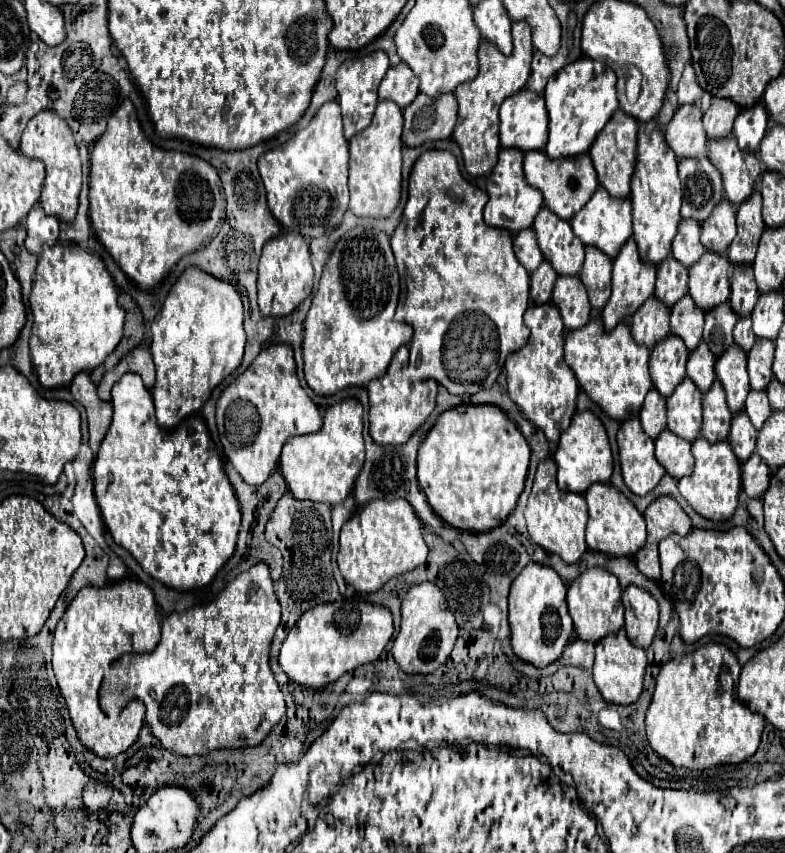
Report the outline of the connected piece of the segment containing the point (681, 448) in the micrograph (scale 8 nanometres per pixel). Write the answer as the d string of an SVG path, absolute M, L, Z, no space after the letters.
M664 430L656 438L656 458L672 478L682 478L692 472L694 456L690 452L690 442L678 438L670 430Z

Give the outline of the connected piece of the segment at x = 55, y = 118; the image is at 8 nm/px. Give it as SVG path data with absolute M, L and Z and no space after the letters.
M40 110L24 128L22 140L20 140L20 152L26 158L40 160L46 168L46 180L40 204L46 214L60 218L62 222L72 222L78 208L78 192L80 192L80 154L78 146L74 142L74 136L68 124L54 112L54 110Z

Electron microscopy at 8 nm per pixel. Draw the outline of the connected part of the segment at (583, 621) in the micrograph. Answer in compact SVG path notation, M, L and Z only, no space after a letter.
M590 568L582 572L576 582L568 586L566 594L568 610L574 620L574 630L580 640L598 642L608 634L618 632L624 626L624 606L622 606L622 588L618 584L618 578L610 574L604 568Z

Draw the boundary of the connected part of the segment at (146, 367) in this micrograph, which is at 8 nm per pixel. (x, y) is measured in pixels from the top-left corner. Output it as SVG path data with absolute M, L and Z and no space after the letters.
M138 346L134 350L130 350L112 370L108 370L102 378L102 382L98 384L98 396L102 400L110 400L110 390L112 386L126 374L126 372L134 372L140 374L144 380L144 386L150 390L154 386L154 362L152 362L152 354Z

